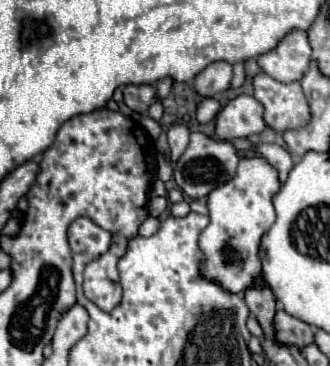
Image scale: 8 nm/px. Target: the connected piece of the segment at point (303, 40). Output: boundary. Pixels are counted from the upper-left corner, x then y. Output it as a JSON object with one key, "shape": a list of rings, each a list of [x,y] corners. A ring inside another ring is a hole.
{"shape":[[[291,31],[285,35],[279,45],[263,55],[259,55],[259,67],[273,79],[281,83],[299,81],[309,69],[311,47],[305,31]]]}

